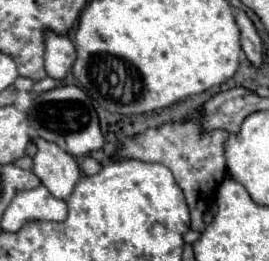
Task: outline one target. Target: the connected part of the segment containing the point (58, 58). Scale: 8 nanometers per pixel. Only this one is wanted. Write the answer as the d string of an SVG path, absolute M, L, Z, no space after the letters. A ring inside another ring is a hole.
M48 33L46 37L46 55L44 55L44 67L48 77L56 81L64 81L70 73L72 65L76 61L76 49L74 43L66 35Z

